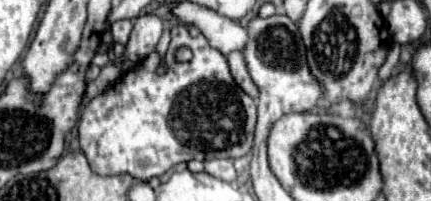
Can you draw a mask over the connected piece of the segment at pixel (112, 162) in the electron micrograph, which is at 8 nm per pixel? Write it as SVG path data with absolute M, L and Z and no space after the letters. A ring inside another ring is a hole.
M175 27L171 29L171 43L165 57L169 71L163 77L155 75L155 67L159 65L159 55L151 53L141 63L131 67L123 79L113 83L107 91L91 99L79 119L79 145L89 161L89 167L99 175L123 175L129 173L139 181L149 181L155 175L163 175L169 167L179 161L193 159L217 159L217 157L243 157L251 151L253 145L253 129L257 121L255 101L239 89L229 73L229 65L225 55L213 49L203 35L195 39L175 39ZM189 47L193 51L191 61L177 61L173 55L177 49ZM171 127L183 127L183 137L187 137L187 153L177 149L175 145L185 145L178 141Z

